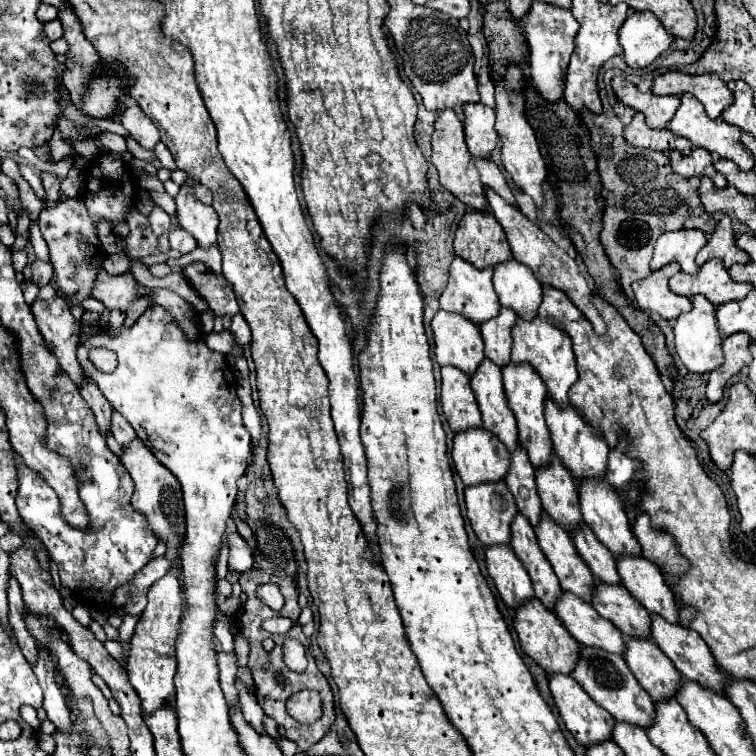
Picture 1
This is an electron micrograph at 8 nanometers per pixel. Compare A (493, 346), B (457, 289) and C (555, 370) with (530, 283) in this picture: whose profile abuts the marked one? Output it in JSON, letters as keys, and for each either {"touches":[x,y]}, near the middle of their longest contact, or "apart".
{"A":{"touches":[510,308]},"B":{"touches":[494,288]},"C":{"touches":[526,317]}}

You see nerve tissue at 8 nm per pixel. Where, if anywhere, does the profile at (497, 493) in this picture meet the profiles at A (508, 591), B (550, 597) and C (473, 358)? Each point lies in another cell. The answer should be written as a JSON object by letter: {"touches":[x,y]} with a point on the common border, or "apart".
{"A":{"touches":[496,543]},"B":{"touches":[510,528]},"C":"apart"}

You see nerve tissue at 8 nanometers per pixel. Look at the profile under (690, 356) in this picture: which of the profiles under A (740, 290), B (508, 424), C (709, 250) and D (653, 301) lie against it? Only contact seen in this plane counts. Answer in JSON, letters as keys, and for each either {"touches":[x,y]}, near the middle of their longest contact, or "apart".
{"A":{"touches":[705,298]},"B":"apart","C":"apart","D":{"touches":[685,311]}}

